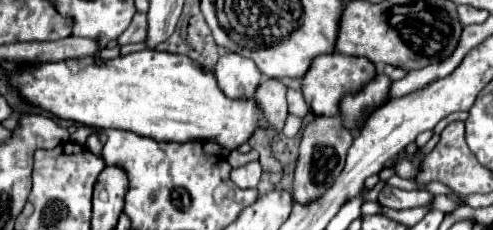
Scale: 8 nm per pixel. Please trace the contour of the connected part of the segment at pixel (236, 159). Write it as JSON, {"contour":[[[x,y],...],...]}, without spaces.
{"contour":[[[251,150],[251,152],[247,152],[247,154],[241,154],[241,152],[231,152],[229,156],[227,156],[227,162],[233,166],[233,168],[239,168],[239,166],[245,166],[245,164],[249,164],[251,160],[259,160],[259,154],[257,154],[257,150]]]}

